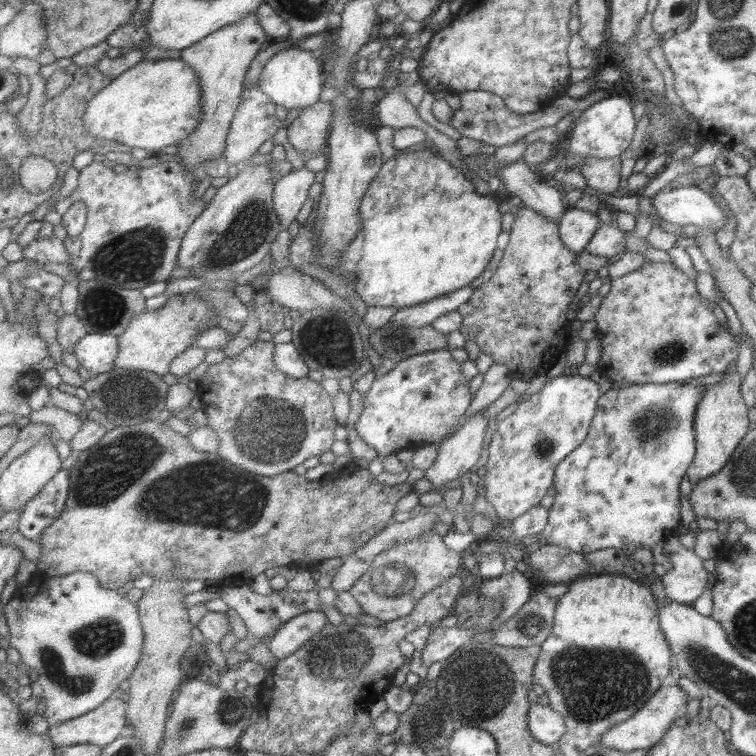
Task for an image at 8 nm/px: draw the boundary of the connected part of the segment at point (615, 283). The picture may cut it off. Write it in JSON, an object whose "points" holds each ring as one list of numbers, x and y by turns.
{"points":[[646,261,640,268,634,269,633,272,619,278,610,279,610,283,611,289,602,298,602,304,600,304,600,308,594,318,597,322,596,338,599,339,602,346,601,361,598,368,602,376,616,382,626,380,626,382,632,382,632,385,646,383,664,384,669,382,683,383,690,380,690,378,708,376,708,374,718,372,724,373,733,361,738,360,739,340,728,332,728,326,718,322,718,316,712,312,710,304,698,293,695,279,690,278,688,274,684,274,677,264]]}

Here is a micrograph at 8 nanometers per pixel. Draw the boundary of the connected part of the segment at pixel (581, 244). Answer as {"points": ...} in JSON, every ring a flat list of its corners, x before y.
{"points":[[575,207,566,210,558,222,561,224,561,239,565,247,574,253,585,250,600,227,597,214]]}

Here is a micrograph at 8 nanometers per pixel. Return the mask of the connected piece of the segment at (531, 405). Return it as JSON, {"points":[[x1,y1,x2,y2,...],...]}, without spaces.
{"points":[[586,371,579,375,561,374,548,380,538,393,500,422,487,464,487,499,500,519,513,522,538,506,556,479,556,466,588,439,601,395,599,384]]}

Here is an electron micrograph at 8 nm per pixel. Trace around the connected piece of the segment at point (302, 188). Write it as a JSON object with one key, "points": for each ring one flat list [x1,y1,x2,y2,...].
{"points":[[305,166,278,181,274,206,282,217,283,230,287,230,298,218,300,210,304,208,308,198,311,198,314,184,316,184,316,172]]}

